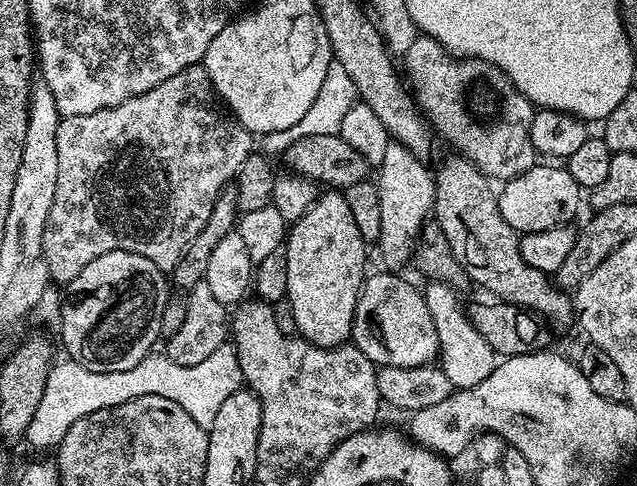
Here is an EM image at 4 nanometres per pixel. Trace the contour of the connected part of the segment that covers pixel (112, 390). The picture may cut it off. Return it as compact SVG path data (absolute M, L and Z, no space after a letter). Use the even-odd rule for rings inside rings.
M151 353L128 371L114 372L96 372L84 368L78 361L62 361L51 366L49 377L45 381L43 398L36 407L25 435L27 443L34 447L56 447L78 419L94 411L119 406L142 395L159 395L164 399L171 399L180 404L196 423L207 429L212 423L210 417L216 417L216 413L220 411L218 369L214 369L214 357L211 355L196 365L180 365L173 363L165 353ZM206 365L210 365L210 373L206 373Z

